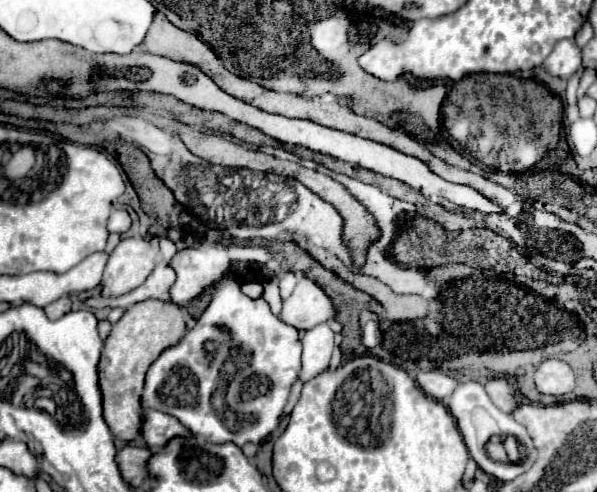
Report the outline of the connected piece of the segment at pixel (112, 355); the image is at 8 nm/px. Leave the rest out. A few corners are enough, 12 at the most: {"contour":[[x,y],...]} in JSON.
{"contour":[[129,307],[99,361],[103,417],[141,437],[145,371],[187,333],[187,309]]}

